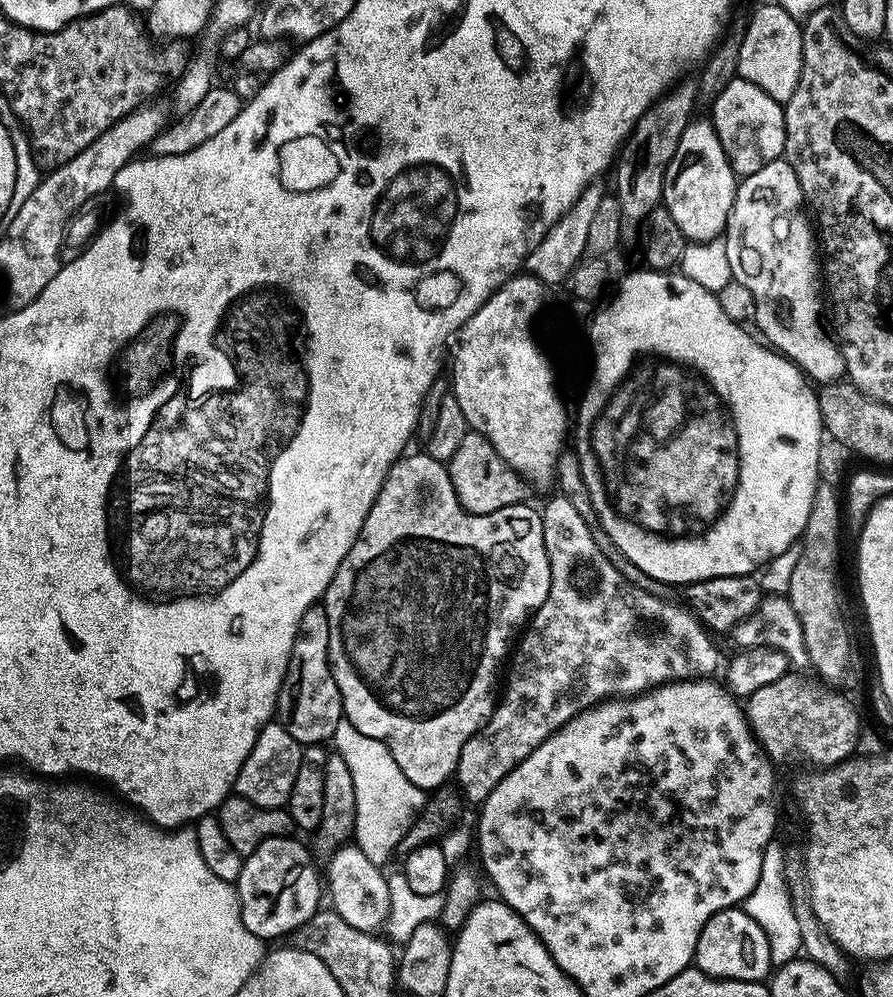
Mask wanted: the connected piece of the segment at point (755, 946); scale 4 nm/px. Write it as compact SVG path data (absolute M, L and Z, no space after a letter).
M740 906L714 914L710 922L702 926L694 964L701 972L718 980L763 981L774 968L770 958L768 935Z

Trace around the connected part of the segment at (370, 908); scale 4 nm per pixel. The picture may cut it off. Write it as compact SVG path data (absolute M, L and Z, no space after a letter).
M352 842L337 847L333 852L336 853L328 860L328 872L326 868L326 896L332 899L331 910L356 930L375 933L383 929L388 918L390 894L388 877L381 865L370 862L370 858L366 858L366 854L362 854L362 850Z

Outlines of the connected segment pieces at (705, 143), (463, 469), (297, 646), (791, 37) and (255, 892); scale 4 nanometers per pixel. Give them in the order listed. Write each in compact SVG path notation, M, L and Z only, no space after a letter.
M693 119L686 130L682 130L678 150L666 170L662 201L674 222L678 222L685 241L715 240L727 229L737 183L738 177L722 150L722 142L718 142L711 119Z
M467 431L458 450L448 459L446 467L454 486L454 494L468 512L485 516L494 514L494 510L522 504L529 499L529 481L502 459L498 450L494 450L494 446L481 432Z
M323 603L313 604L296 631L294 646L290 650L290 662L276 699L275 719L302 746L327 745L335 737L338 722L344 719L342 694L338 682L334 682L332 667L328 661L330 650L330 622L326 618Z
M774 2L760 4L752 12L744 28L742 48L738 53L736 75L746 82L754 82L758 90L770 94L781 106L787 104L798 86L802 74L802 24L799 19Z
M295 835L266 838L266 842L259 844L250 855L244 857L242 874L236 879L234 887L240 899L242 922L246 930L250 930L250 934L254 934L259 940L271 942L279 936L291 937L322 908L322 903L320 903L320 896L322 900L321 869L320 872L316 869L307 846L296 839Z

